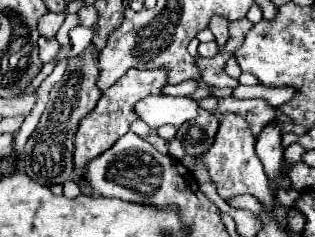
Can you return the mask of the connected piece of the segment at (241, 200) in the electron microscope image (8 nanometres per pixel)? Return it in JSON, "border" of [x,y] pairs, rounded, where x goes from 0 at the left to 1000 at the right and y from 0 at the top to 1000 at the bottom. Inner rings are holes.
{"border":[[[749,827],[749,835],[737,835],[724,861],[730,861],[730,869],[749,869],[749,878],[790,886],[806,903],[822,903],[838,886],[838,869],[803,827]]]}

